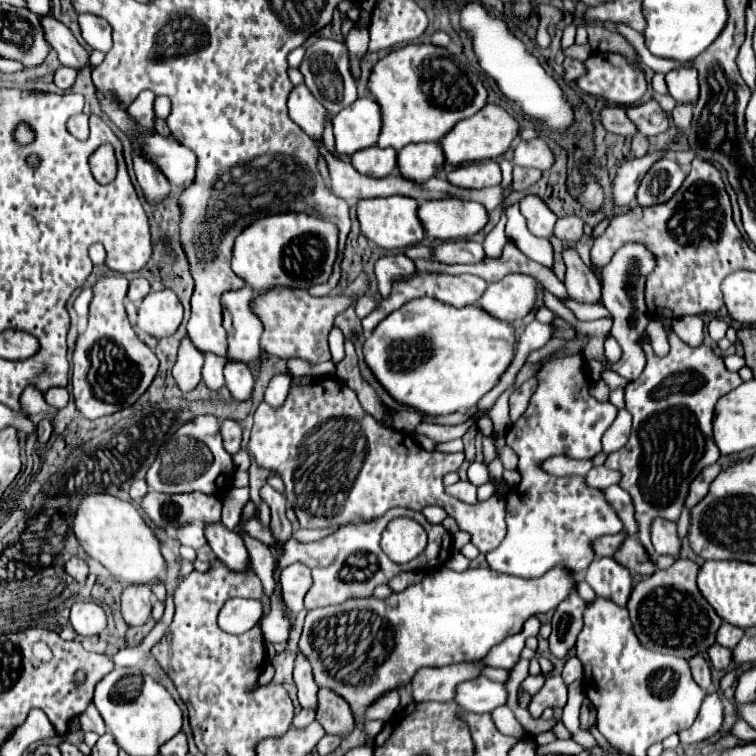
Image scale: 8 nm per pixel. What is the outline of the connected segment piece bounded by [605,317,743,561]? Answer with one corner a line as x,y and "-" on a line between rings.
657,317
656,320
666,325
669,353
657,357
645,343
647,367
643,375
625,389
627,411
633,415
631,437
625,447
609,453
605,459
607,469
621,473
619,487
623,487
635,503
637,539
653,561
657,553
653,553
649,541
651,521
655,517
677,521
691,479
695,479
703,467
717,463
721,453
713,439
713,409
719,397
743,383
739,373
727,371
723,357
709,345
689,347
673,331
671,319

